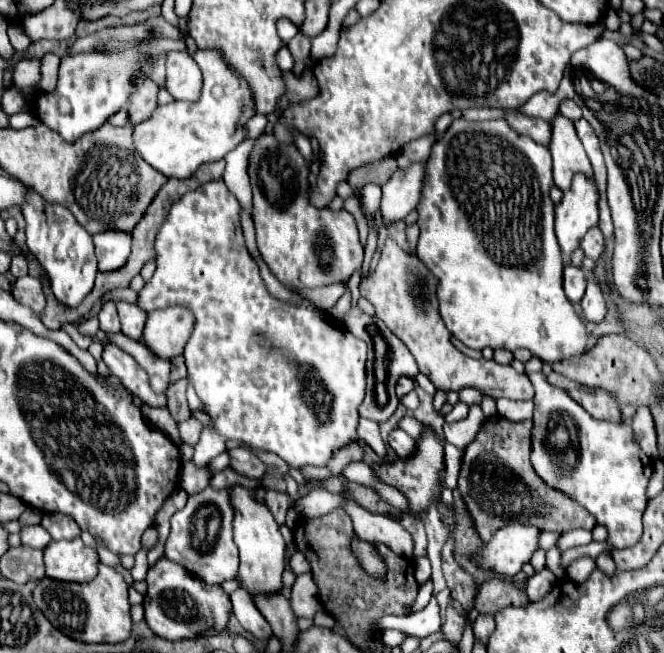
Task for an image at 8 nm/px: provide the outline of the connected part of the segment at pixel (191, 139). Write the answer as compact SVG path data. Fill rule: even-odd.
M197 50L192 56L202 73L199 100L159 106L151 120L137 124L133 130L135 150L167 178L187 178L199 164L221 160L245 140L243 126L253 116L253 96L247 82L219 60L218 50Z

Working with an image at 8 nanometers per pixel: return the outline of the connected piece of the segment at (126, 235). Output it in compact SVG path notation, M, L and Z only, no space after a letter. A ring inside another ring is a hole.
M105 230L93 236L95 254L99 260L101 272L111 272L121 268L129 258L131 232L127 230Z

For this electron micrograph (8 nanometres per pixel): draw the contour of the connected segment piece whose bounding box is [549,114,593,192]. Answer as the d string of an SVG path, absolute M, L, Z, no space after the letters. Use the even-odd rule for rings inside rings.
M557 114L551 124L553 124L553 136L549 150L553 156L553 180L555 186L565 192L567 188L571 188L575 172L593 176L593 168L589 164L589 158L583 156L585 148L573 128L573 122Z

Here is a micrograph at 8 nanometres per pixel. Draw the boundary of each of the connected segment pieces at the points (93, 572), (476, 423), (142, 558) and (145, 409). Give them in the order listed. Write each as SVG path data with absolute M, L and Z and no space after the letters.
M81 538L51 542L45 548L45 574L65 582L89 582L97 576L99 556L93 546L83 546Z
M471 404L467 418L463 418L461 422L443 426L443 440L447 444L457 446L459 450L465 450L475 440L475 434L481 430L483 422L485 422L485 414L483 414L481 406Z
M141 548L137 554L135 554L135 566L131 570L133 574L133 580L145 580L145 574L147 574L147 548Z
M145 402L141 404L141 412L143 412L143 418L153 424L155 428L159 428L165 436L169 436L175 444L181 444L181 438L179 438L179 432L177 432L177 424L175 420L171 418L169 410L167 408L153 408L153 406L147 406Z

